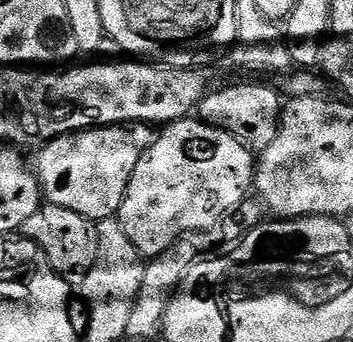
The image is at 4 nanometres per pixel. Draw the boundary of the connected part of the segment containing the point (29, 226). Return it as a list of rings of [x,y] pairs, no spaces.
[[[40,204],[39,209],[25,219],[21,233],[28,241],[41,247],[53,271],[57,271],[57,275],[64,277],[72,287],[82,286],[89,271],[93,271],[93,263],[97,263],[99,226],[85,215],[77,215],[77,211],[69,211],[69,207]]]

